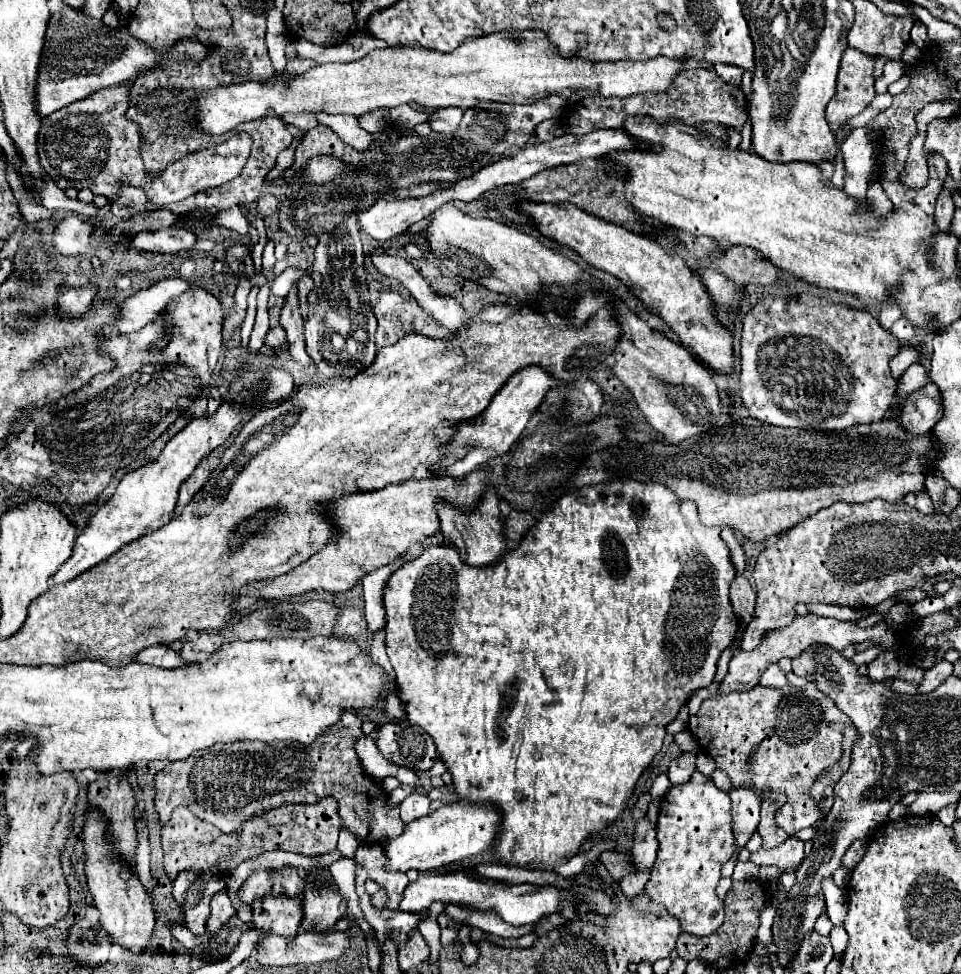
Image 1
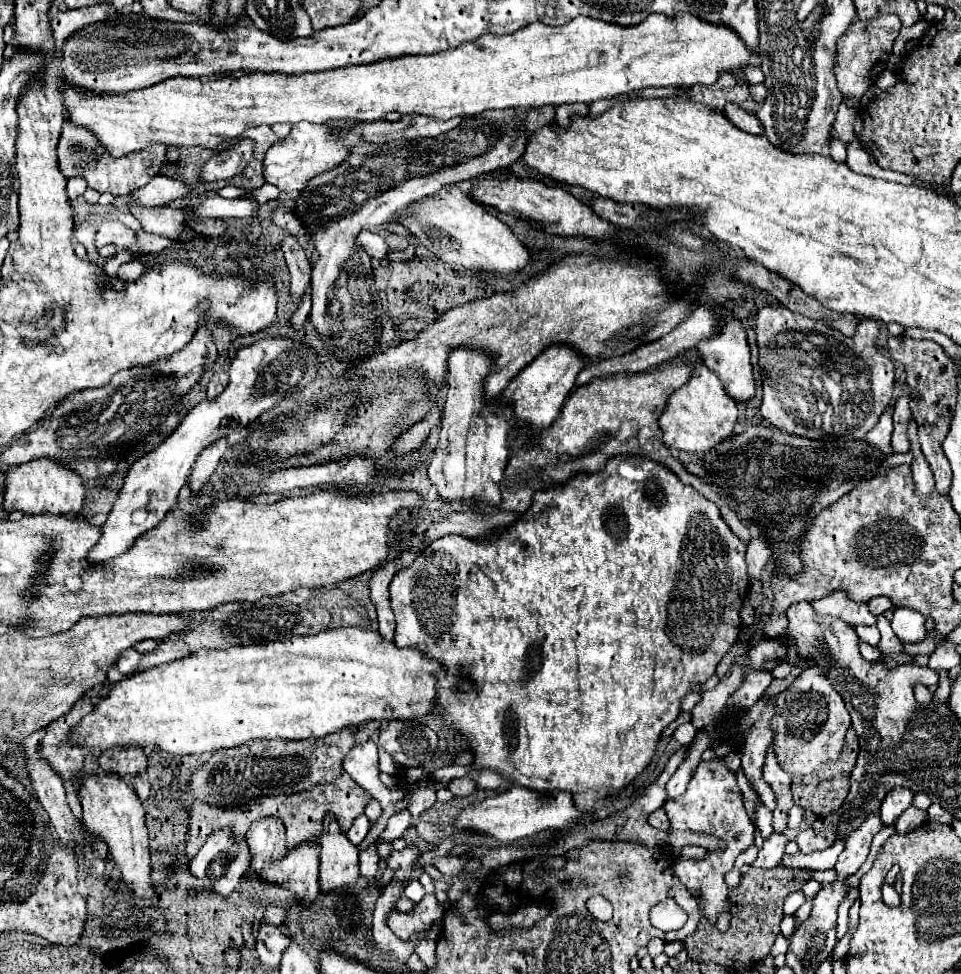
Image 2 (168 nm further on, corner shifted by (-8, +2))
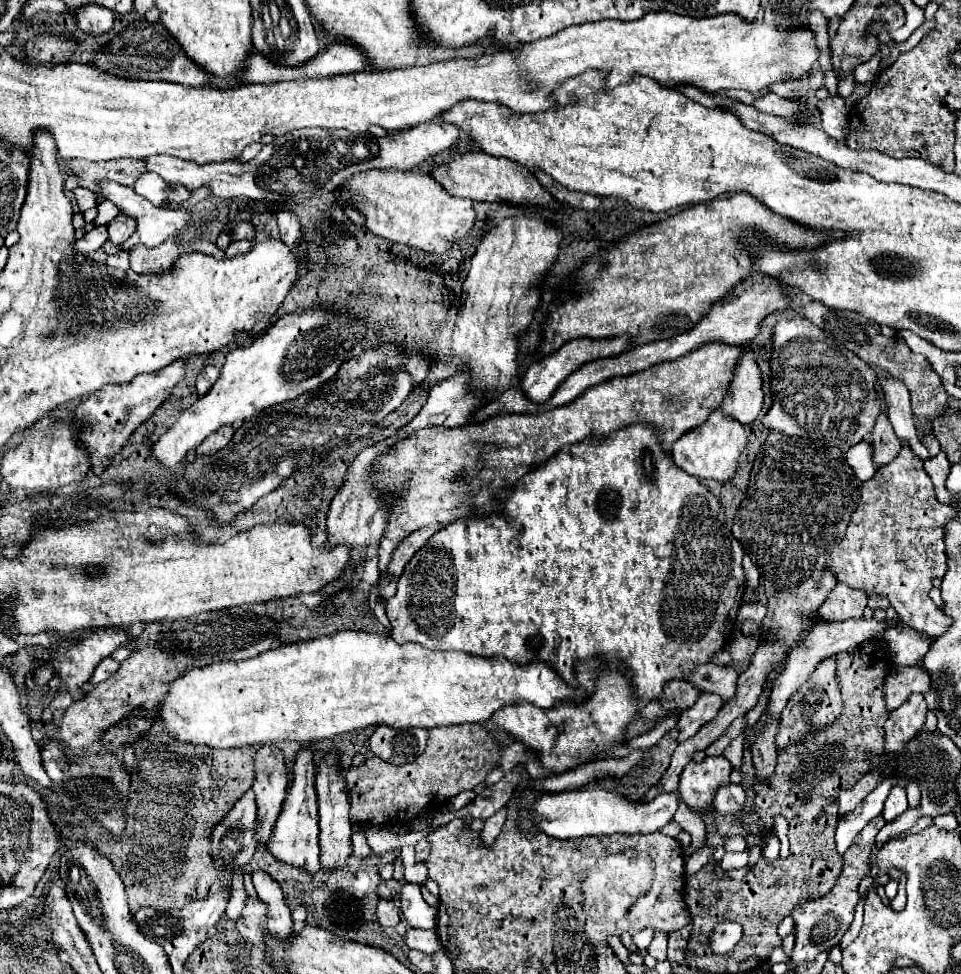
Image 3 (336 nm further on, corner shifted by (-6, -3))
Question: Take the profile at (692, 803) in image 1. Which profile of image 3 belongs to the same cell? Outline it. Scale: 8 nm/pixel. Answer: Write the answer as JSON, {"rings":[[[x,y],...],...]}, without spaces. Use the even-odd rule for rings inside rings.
{"rings":[[[706,757],[700,763],[690,761],[680,775],[680,795],[694,811],[710,809],[714,793],[720,785],[730,783],[732,765],[726,757]]]}

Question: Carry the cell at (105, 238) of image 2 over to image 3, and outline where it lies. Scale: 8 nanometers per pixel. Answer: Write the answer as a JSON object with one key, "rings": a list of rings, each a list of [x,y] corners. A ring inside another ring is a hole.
{"rings":[[[94,227],[94,229],[86,231],[82,239],[74,241],[74,249],[76,249],[78,253],[98,251],[104,241],[106,241],[106,227]]]}

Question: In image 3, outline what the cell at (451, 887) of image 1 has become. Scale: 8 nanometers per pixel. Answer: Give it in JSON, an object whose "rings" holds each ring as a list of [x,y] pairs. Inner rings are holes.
{"rings":[[[406,883],[400,891],[400,905],[410,927],[434,929],[436,927],[436,909],[428,907],[420,893],[418,883]]]}

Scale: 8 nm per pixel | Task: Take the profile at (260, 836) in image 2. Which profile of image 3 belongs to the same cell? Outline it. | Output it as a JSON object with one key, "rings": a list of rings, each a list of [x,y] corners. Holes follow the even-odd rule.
{"rings":[[[264,745],[256,751],[254,755],[254,785],[252,785],[254,793],[256,793],[256,803],[258,803],[258,817],[260,817],[260,829],[258,829],[258,843],[264,845],[268,843],[270,835],[272,835],[272,827],[276,823],[276,817],[280,815],[282,809],[282,801],[286,797],[286,789],[288,789],[288,771],[286,771],[286,763],[284,763],[284,753],[282,751],[274,751],[274,745]]]}

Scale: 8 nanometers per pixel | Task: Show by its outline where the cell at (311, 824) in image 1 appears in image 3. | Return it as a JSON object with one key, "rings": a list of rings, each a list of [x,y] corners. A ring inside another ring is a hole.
{"rings":[[[460,725],[430,729],[424,753],[408,765],[392,765],[380,757],[370,757],[358,767],[358,779],[350,789],[350,819],[368,825],[410,823],[422,809],[438,809],[460,791],[474,789],[488,773],[498,767],[502,747],[492,739],[484,725]]]}

